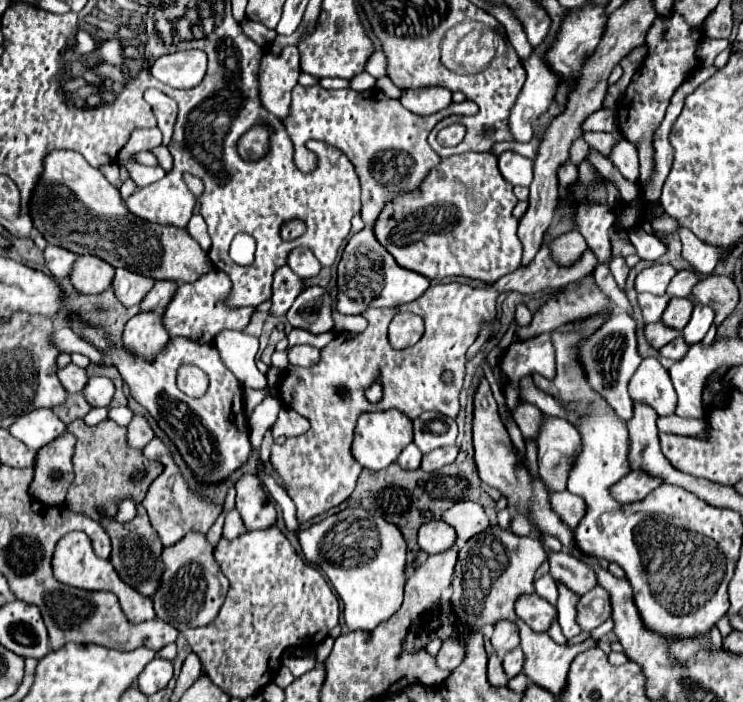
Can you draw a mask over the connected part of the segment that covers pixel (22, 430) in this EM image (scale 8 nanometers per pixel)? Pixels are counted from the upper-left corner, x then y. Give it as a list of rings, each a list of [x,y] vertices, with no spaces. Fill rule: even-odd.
[[[36,409],[28,415],[22,415],[16,419],[16,423],[10,427],[10,433],[20,439],[28,449],[42,449],[56,437],[60,437],[66,431],[66,425],[60,421],[60,417],[52,409]]]

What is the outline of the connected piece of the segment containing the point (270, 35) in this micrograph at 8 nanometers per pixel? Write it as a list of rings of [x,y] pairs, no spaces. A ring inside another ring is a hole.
[[[244,19],[240,25],[242,25],[244,33],[246,33],[252,41],[256,41],[260,47],[270,45],[270,43],[276,39],[276,31],[264,27],[262,23],[256,23],[256,21],[250,21],[250,19]]]

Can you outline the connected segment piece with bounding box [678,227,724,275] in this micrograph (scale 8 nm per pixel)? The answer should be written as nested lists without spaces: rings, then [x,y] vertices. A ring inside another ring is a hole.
[[[678,229],[682,239],[682,256],[698,273],[710,275],[721,259],[724,251],[712,245],[708,245],[694,237],[686,229]]]

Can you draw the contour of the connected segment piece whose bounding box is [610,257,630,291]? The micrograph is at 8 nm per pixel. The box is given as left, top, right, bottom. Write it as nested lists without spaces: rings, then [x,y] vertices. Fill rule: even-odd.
[[[614,259],[612,261],[612,265],[610,265],[610,269],[612,269],[612,275],[614,275],[614,279],[616,279],[616,283],[618,283],[618,287],[624,291],[626,289],[626,279],[628,279],[628,273],[630,273],[630,267],[626,265],[626,261],[624,259]]]

